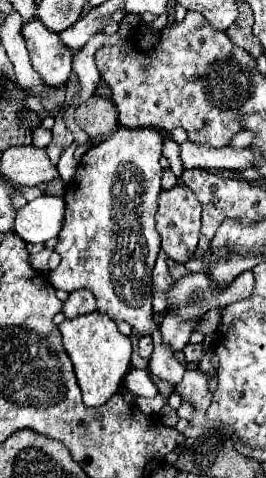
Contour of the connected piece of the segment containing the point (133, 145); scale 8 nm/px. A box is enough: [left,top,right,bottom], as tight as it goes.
[48,127,184,385]

